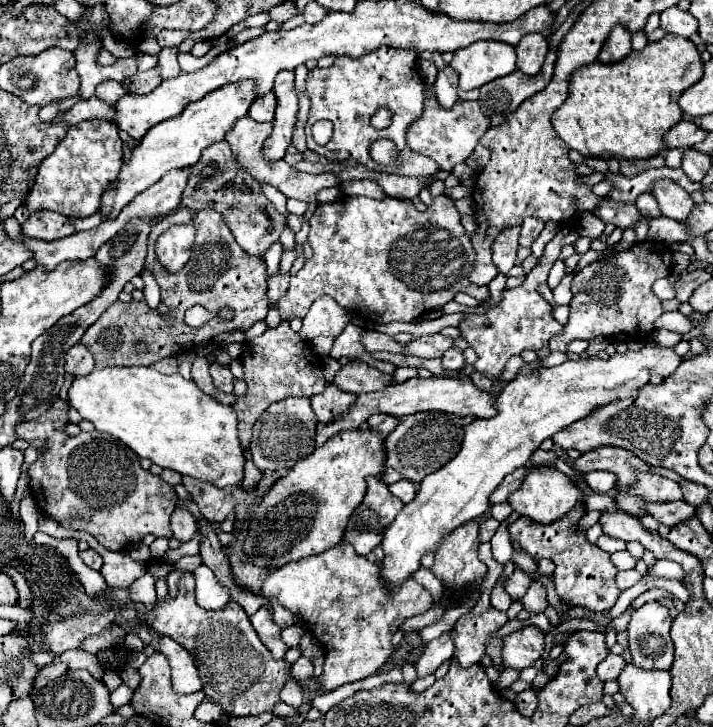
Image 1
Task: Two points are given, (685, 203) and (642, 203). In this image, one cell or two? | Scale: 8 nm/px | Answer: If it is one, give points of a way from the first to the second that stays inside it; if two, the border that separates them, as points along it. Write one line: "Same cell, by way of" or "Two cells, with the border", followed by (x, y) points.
Two cells, with the border (652, 192), (652, 194), (655, 196), (655, 199), (657, 199), (659, 207), (661, 208), (662, 216)

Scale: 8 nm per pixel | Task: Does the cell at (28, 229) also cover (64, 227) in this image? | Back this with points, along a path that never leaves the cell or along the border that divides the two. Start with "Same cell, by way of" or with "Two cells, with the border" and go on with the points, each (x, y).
Same cell, by way of (62, 232)

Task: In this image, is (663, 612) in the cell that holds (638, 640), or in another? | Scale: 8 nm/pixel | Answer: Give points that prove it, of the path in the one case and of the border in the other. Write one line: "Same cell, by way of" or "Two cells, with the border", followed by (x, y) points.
Same cell, by way of (641, 628)

